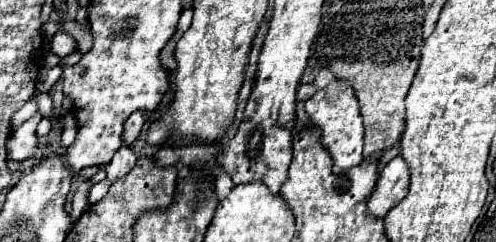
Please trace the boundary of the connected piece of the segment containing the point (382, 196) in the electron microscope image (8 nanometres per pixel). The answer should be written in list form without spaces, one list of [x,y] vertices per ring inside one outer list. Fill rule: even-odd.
[[[395,156],[381,172],[375,192],[369,198],[369,214],[383,218],[393,206],[397,206],[409,190],[409,166],[403,156]]]

